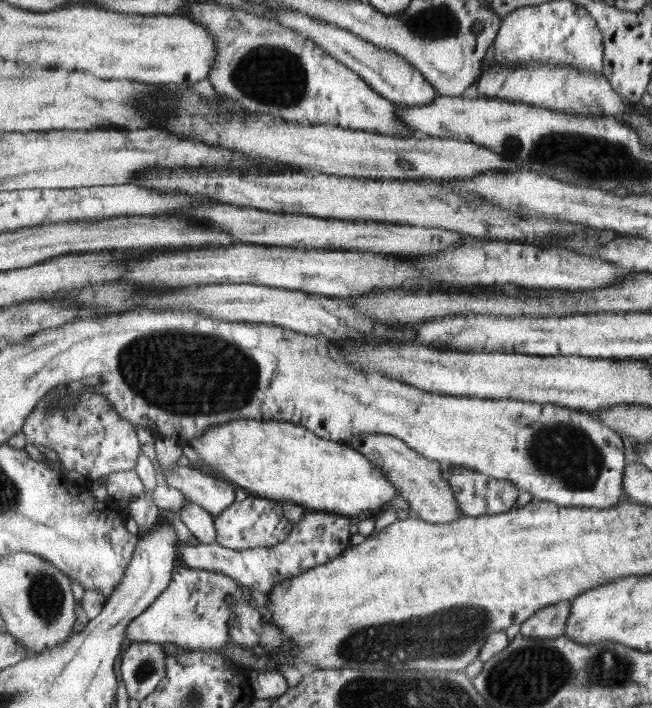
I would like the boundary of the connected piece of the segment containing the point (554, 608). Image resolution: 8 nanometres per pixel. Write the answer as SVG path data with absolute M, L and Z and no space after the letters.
M570 600L549 604L521 624L520 633L526 637L555 639L565 634L566 621L570 616Z

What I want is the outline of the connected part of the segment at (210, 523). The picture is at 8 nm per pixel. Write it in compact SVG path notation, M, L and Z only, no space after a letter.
M186 502L180 518L200 543L210 544L217 539L216 522L213 516L210 516L210 513L200 508L198 504Z

